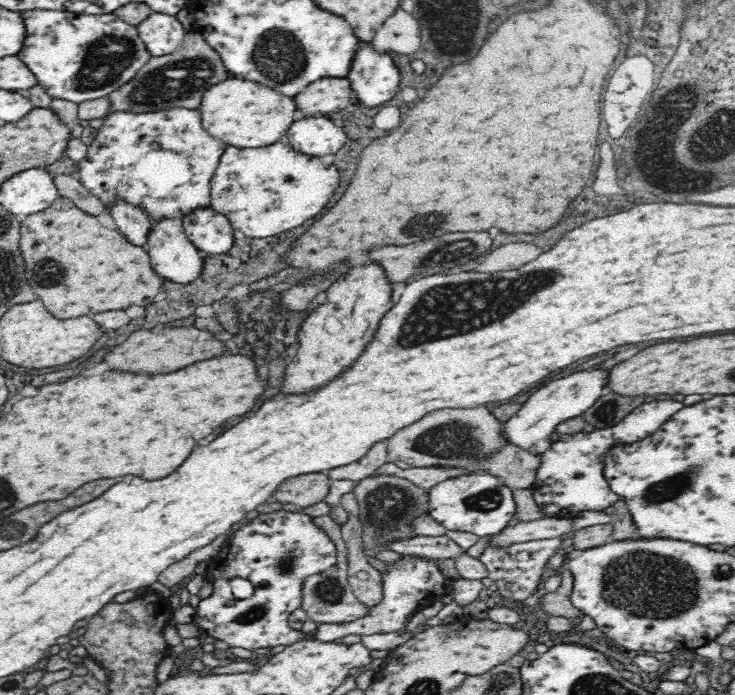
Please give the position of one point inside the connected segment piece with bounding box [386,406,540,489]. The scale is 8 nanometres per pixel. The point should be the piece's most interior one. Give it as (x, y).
(467, 445)

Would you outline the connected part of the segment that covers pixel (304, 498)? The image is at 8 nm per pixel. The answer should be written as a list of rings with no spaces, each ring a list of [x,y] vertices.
[[[322,473],[289,478],[278,488],[278,492],[274,492],[274,500],[280,504],[295,504],[298,509],[314,506],[326,500],[330,480]]]

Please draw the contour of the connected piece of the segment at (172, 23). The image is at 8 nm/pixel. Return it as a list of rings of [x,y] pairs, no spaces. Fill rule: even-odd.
[[[154,12],[138,24],[137,31],[148,54],[156,57],[172,55],[183,43],[185,28],[175,16]]]

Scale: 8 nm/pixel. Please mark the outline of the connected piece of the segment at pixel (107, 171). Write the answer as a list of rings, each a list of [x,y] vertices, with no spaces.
[[[175,106],[156,112],[112,111],[106,115],[106,118],[102,121],[102,126],[97,129],[93,140],[87,145],[86,156],[77,162],[75,176],[80,181],[80,184],[103,204],[105,211],[108,210],[109,212],[112,204],[114,204],[116,200],[123,200],[132,206],[141,208],[146,213],[146,216],[153,222],[172,220],[172,218],[183,219],[186,214],[190,214],[190,212],[194,212],[194,210],[211,208],[210,182],[212,182],[212,176],[214,176],[214,172],[216,172],[218,164],[220,164],[220,158],[222,154],[224,154],[226,147],[227,144],[225,142],[208,134],[208,132],[202,128],[202,115],[199,109]]]

